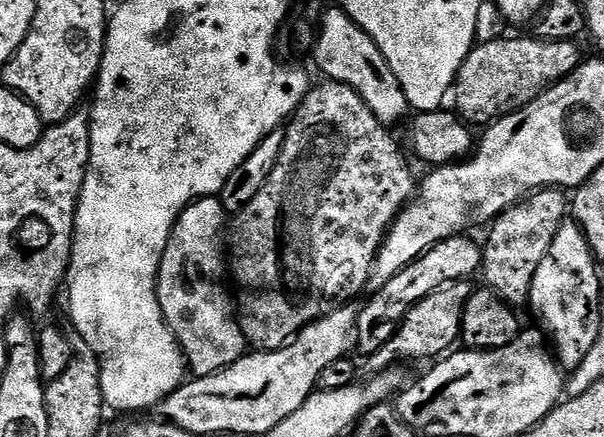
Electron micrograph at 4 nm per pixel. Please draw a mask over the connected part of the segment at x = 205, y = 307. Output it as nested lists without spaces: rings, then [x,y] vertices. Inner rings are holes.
[[[218,198],[196,199],[179,215],[159,266],[157,290],[161,313],[183,350],[188,368],[196,376],[224,371],[249,347],[239,328],[236,300],[229,290],[223,218],[225,212]]]

